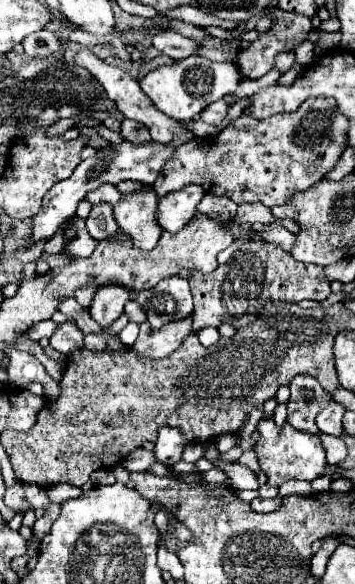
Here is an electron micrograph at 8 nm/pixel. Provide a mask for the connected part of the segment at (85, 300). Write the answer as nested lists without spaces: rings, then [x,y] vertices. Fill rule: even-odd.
[[[88,285],[88,287],[80,289],[80,291],[76,291],[76,301],[78,301],[82,307],[90,307],[92,297],[94,297],[94,291],[96,291],[94,285]]]

